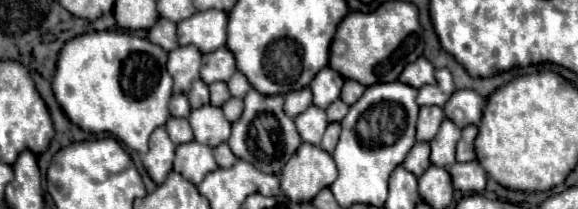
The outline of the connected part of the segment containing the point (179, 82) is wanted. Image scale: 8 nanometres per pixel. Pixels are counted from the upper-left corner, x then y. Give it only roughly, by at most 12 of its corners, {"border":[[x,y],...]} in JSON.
{"border":[[196,46],[168,52],[174,92],[188,94],[198,78],[202,52]]}

